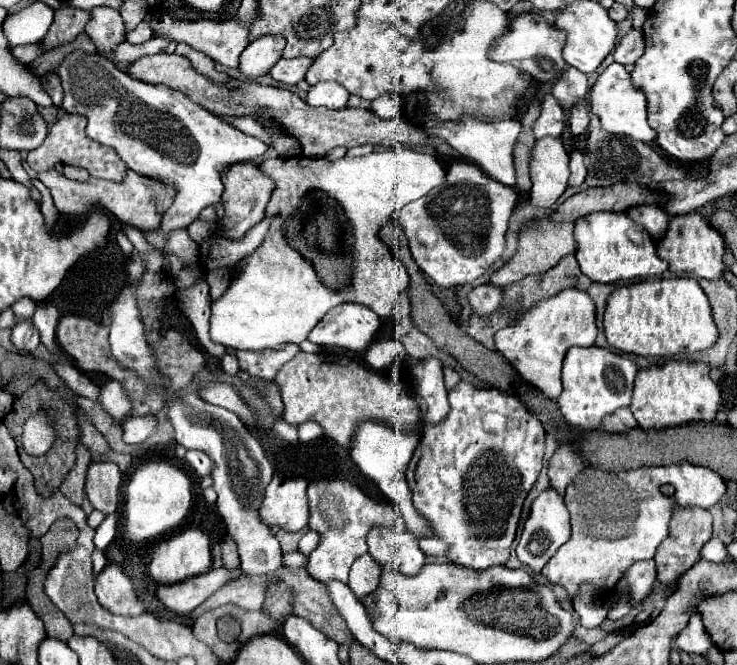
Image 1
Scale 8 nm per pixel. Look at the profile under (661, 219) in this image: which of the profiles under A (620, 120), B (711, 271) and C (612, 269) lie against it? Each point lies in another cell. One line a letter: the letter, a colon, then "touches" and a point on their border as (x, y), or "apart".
A: apart
B: touches (666, 229)
C: touches (648, 233)

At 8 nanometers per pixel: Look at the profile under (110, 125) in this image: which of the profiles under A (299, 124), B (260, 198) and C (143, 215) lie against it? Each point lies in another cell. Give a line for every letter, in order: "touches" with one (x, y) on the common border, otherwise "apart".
A: touches (175, 89)
B: touches (223, 174)
C: touches (164, 183)

